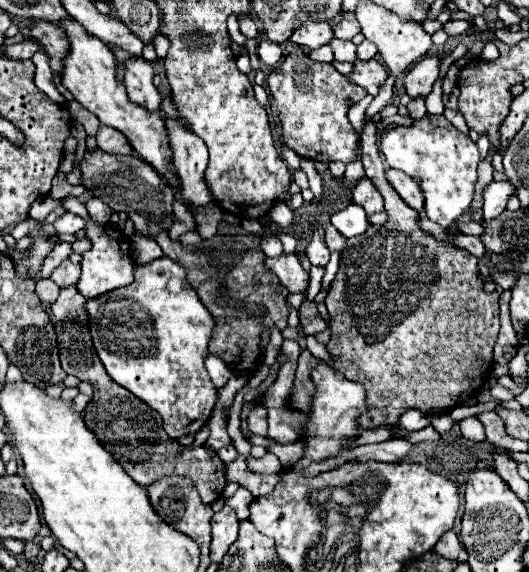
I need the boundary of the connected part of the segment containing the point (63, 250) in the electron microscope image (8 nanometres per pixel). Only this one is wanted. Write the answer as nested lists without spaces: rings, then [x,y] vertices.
[[[63,242],[63,244],[55,246],[55,248],[47,254],[47,258],[43,260],[43,264],[41,264],[41,272],[39,272],[39,278],[49,278],[51,272],[53,272],[53,268],[57,268],[63,260],[67,260],[69,254],[71,254],[71,244],[69,244],[69,242]]]

